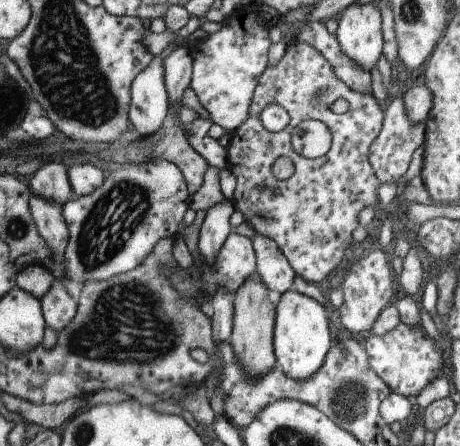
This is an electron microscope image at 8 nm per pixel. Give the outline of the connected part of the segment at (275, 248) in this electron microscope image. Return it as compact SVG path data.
M255 232L252 237L258 253L259 274L273 292L287 294L296 286L298 272L294 270L291 260L286 256L279 241L272 236Z

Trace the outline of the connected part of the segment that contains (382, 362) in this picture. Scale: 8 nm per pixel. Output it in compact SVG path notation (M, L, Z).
M400 321L392 332L386 332L384 336L369 333L362 338L362 344L366 348L370 368L392 391L411 399L418 396L426 386L430 386L434 378L438 378L444 362L443 352L436 346L438 342L424 332L422 324L410 328Z

